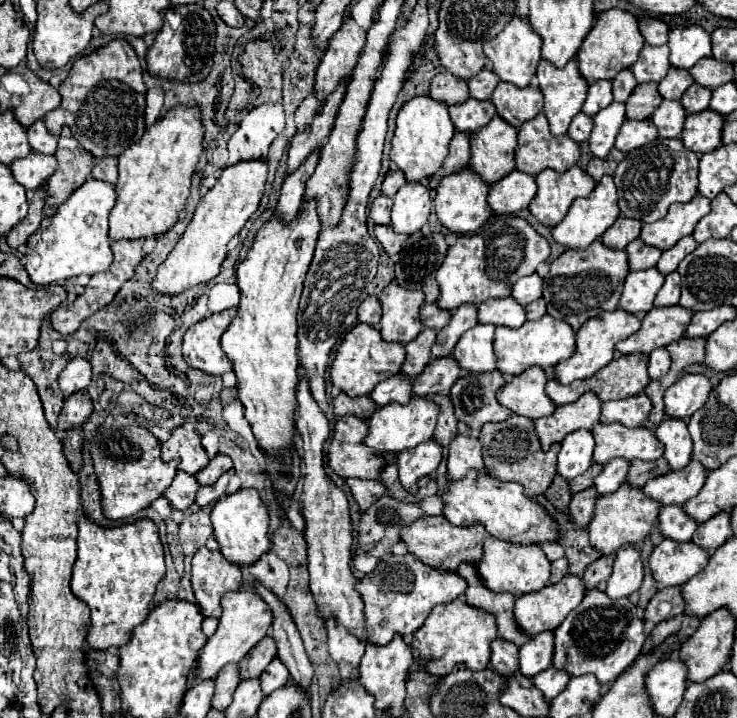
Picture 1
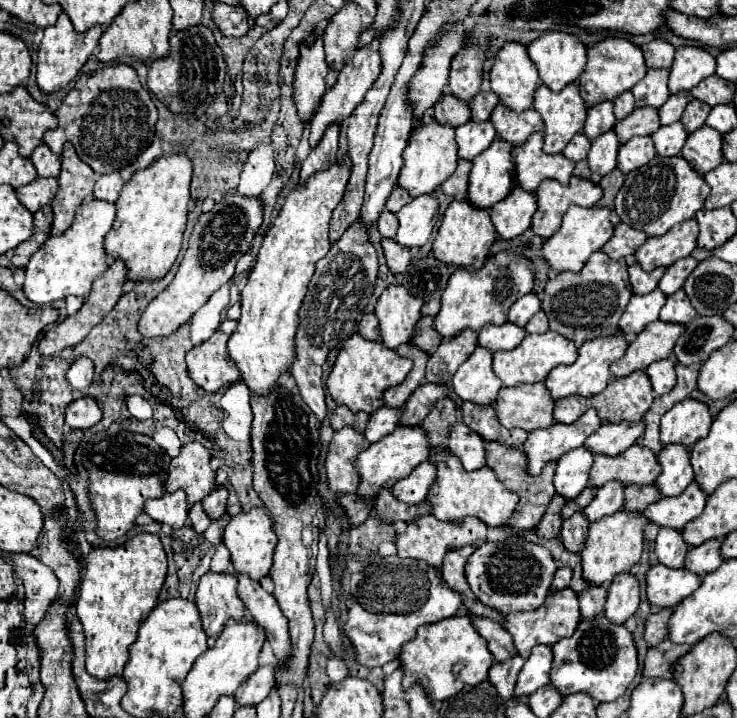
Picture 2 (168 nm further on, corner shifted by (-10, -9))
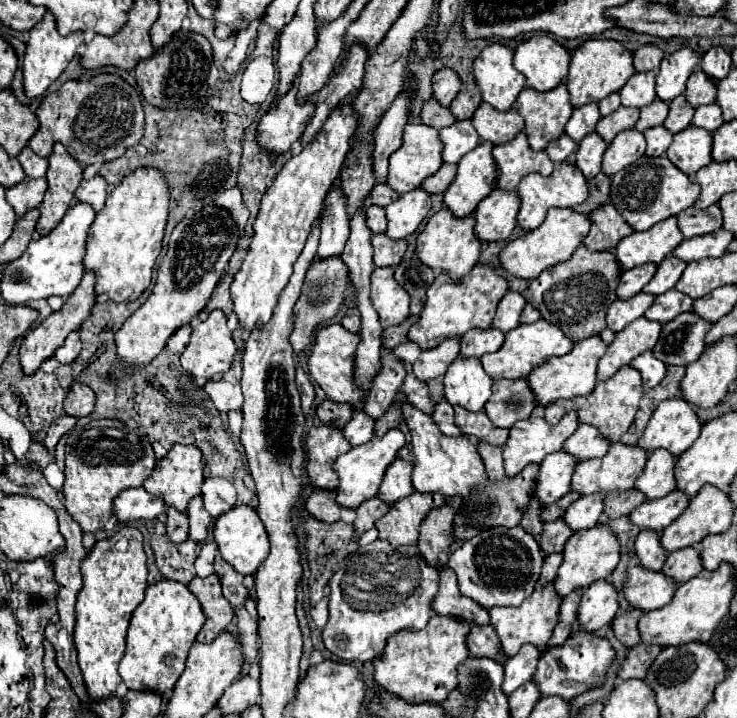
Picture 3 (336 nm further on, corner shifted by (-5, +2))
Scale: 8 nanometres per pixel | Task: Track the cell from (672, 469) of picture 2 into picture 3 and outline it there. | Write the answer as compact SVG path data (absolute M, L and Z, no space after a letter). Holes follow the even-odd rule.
M657 448L651 452L645 470L635 482L635 488L641 490L649 500L663 498L675 490L675 464L677 456L673 456L665 448Z

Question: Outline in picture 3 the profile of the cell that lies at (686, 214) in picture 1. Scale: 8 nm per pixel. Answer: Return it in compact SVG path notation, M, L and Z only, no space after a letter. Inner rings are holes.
M671 216L645 232L633 232L619 242L615 256L623 268L635 268L645 262L659 264L683 242L677 216Z

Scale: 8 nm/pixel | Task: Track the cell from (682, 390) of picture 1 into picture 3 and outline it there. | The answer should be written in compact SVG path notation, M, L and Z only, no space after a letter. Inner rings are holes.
M669 398L659 402L655 408L643 440L637 444L647 452L655 448L667 448L671 454L683 454L699 436L701 422L691 408L691 404L683 398Z

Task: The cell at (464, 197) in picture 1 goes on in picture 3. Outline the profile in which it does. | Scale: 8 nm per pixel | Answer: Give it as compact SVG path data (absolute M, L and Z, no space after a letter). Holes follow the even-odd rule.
M443 208L433 214L417 238L417 256L423 264L433 268L435 272L449 272L453 280L463 278L479 260L481 254L481 240L475 234L475 216L457 218L451 210Z

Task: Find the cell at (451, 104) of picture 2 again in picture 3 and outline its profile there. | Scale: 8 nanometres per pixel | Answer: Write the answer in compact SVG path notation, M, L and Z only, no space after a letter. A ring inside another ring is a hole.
M433 96L423 102L423 110L421 110L421 120L423 124L427 126L433 126L437 130L445 128L445 126L451 126L457 122L457 118L451 114L449 108L445 108L443 104L439 104L439 100L435 100Z

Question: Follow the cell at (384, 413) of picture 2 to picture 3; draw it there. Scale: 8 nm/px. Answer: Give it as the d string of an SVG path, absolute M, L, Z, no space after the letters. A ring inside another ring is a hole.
M359 410L353 414L349 424L343 428L343 434L347 436L347 440L351 440L353 446L359 446L371 440L371 436L375 434L375 420L367 416L363 410Z

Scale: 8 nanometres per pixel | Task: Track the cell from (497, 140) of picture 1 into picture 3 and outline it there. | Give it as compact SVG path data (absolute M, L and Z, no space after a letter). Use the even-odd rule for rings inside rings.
M483 140L477 148L467 152L463 160L459 160L457 178L447 188L443 198L455 216L463 218L467 214L473 214L477 204L495 188L497 164L491 152L493 144Z

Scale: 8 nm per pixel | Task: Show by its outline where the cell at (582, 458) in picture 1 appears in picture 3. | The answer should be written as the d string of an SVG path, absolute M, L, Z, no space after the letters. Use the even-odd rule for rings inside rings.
M565 450L551 452L543 462L537 476L535 496L543 504L557 502L563 494L571 490L571 476L577 466L577 458Z

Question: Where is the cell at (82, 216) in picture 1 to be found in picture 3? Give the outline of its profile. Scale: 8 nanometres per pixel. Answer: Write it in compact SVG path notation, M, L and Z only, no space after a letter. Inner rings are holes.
M77 202L67 210L61 224L57 224L47 236L33 240L29 248L13 262L7 264L1 280L1 292L7 304L25 304L29 300L41 300L49 296L71 296L83 278L83 258L89 226L97 212L87 202Z

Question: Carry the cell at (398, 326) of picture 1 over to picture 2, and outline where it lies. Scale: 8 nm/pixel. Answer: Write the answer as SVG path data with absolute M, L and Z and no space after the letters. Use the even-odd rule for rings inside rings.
M388 285L378 303L376 317L380 321L380 337L388 349L396 349L402 343L408 343L412 331L418 323L422 301L412 297L402 285Z

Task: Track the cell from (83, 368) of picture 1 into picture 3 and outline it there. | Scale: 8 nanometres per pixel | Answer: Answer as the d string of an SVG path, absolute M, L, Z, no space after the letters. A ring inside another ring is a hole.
M71 332L71 334L67 336L67 340L63 342L63 346L61 346L61 348L57 348L55 358L59 360L59 364L69 366L69 364L73 364L73 360L79 356L79 352L81 352L79 332Z

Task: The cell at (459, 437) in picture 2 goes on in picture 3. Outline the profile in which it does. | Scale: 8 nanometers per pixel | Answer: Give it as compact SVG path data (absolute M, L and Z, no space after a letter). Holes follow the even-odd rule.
M439 402L439 404L435 406L433 420L435 420L435 424L439 426L439 430L441 430L445 436L451 436L451 438L463 436L463 432L461 432L459 426L455 424L455 416L453 416L453 406L451 406L451 404Z

